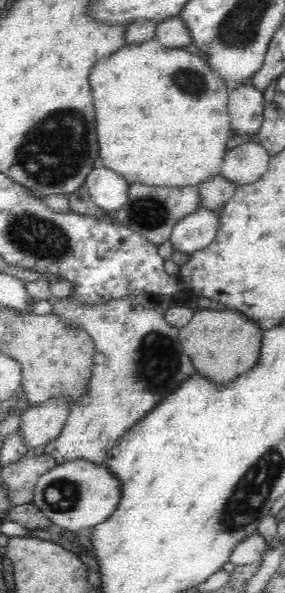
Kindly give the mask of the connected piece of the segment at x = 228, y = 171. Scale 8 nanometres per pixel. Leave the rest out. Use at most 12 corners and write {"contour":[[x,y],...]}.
{"contour":[[257,141],[225,152],[220,174],[236,186],[267,171],[269,154]]}

